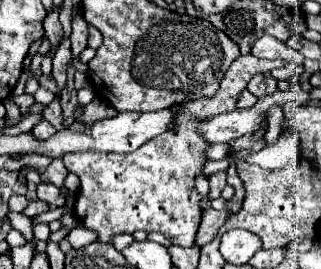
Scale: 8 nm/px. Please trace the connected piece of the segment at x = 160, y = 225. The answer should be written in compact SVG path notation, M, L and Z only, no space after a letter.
M252 54L238 56L224 74L220 88L212 98L198 98L196 102L180 102L180 106L172 106L176 122L172 122L170 130L156 136L152 142L146 142L138 150L130 154L66 154L62 158L66 168L82 182L74 206L82 226L94 230L100 242L112 242L112 238L118 234L134 234L136 230L144 230L160 232L176 246L196 246L196 230L200 228L202 208L200 192L196 190L194 180L204 176L202 168L208 162L206 150L210 146L204 142L204 138L200 138L200 122L204 122L204 118L212 118L212 114L238 110L238 96L246 90L250 78L272 72L284 64L286 62L282 60L262 60Z

